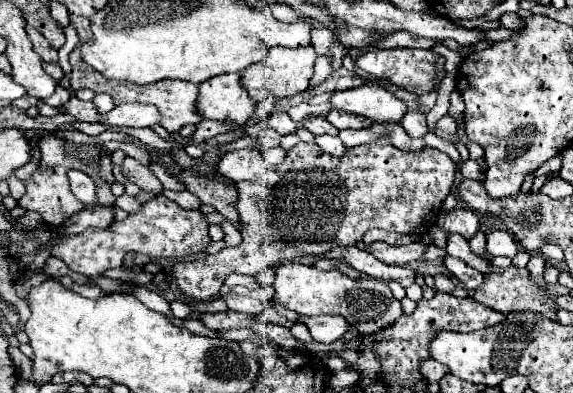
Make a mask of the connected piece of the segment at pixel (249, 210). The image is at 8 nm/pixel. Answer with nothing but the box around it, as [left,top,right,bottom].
[172,138,458,302]

